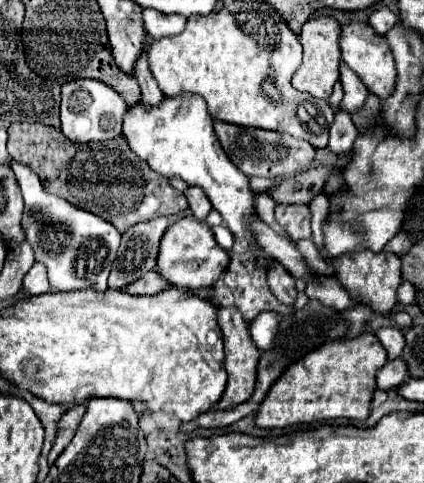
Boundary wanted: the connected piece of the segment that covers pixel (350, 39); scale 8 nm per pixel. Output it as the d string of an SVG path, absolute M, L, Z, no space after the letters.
M351 21L351 23L347 23L343 27L343 33L341 33L341 57L359 75L359 79L365 83L369 93L377 95L379 99L387 99L387 97L393 95L395 79L397 79L395 61L393 61L389 45L385 43L385 37L375 35L375 31L373 31L373 27L369 23Z

